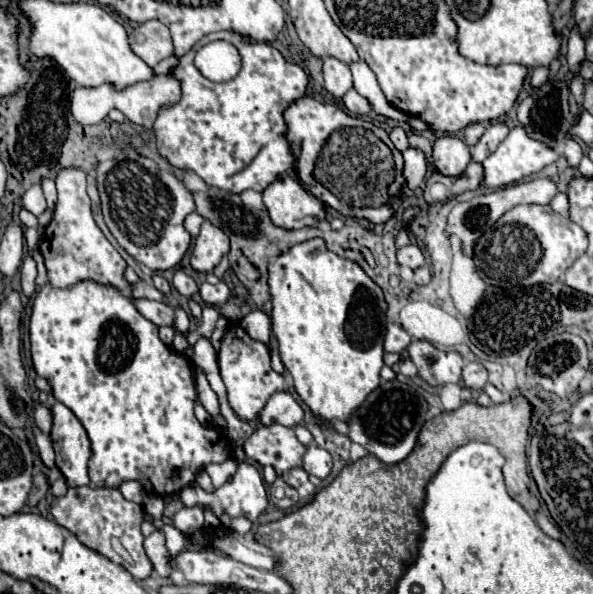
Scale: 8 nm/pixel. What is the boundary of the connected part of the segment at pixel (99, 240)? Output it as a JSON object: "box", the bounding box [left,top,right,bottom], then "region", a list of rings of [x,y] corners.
{"box":[40,167,174,329],"region":[[[62,167],[56,173],[56,189],[58,189],[58,201],[54,207],[52,221],[44,229],[44,237],[40,243],[40,251],[44,257],[48,281],[54,287],[72,287],[80,281],[96,281],[100,285],[110,285],[118,289],[124,297],[130,297],[140,315],[144,315],[154,325],[168,325],[174,329],[174,309],[166,303],[150,301],[150,299],[134,299],[132,297],[132,285],[126,281],[126,261],[120,257],[120,253],[112,247],[112,243],[104,237],[100,227],[96,225],[92,217],[92,205],[90,197],[86,193],[86,173],[80,167]]]}

